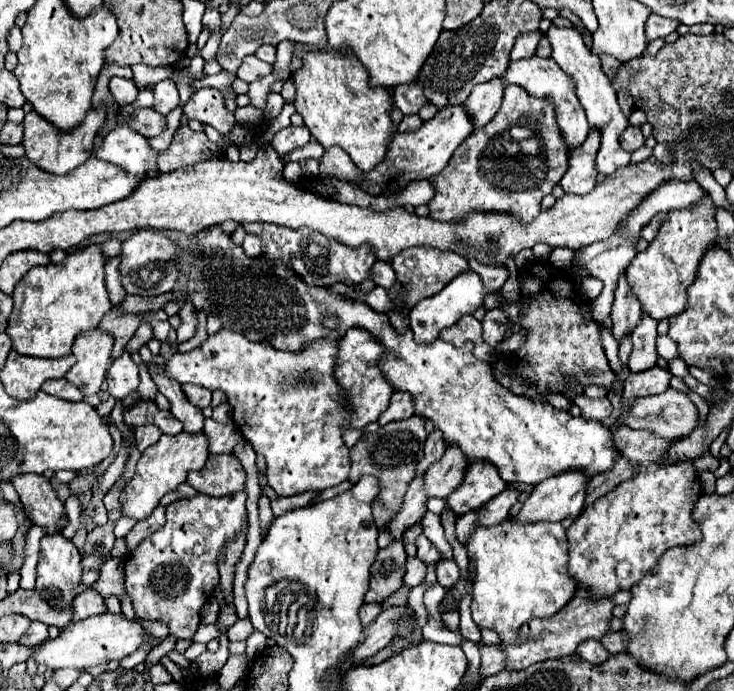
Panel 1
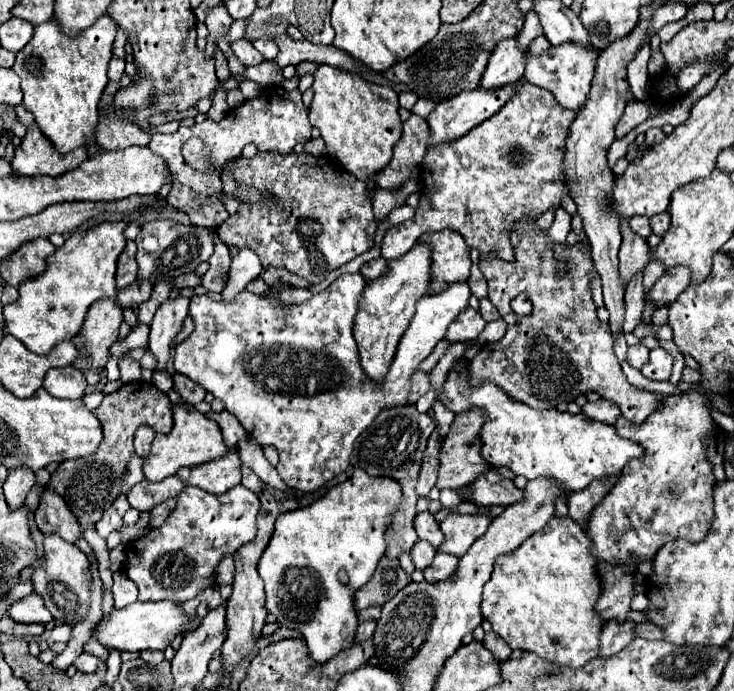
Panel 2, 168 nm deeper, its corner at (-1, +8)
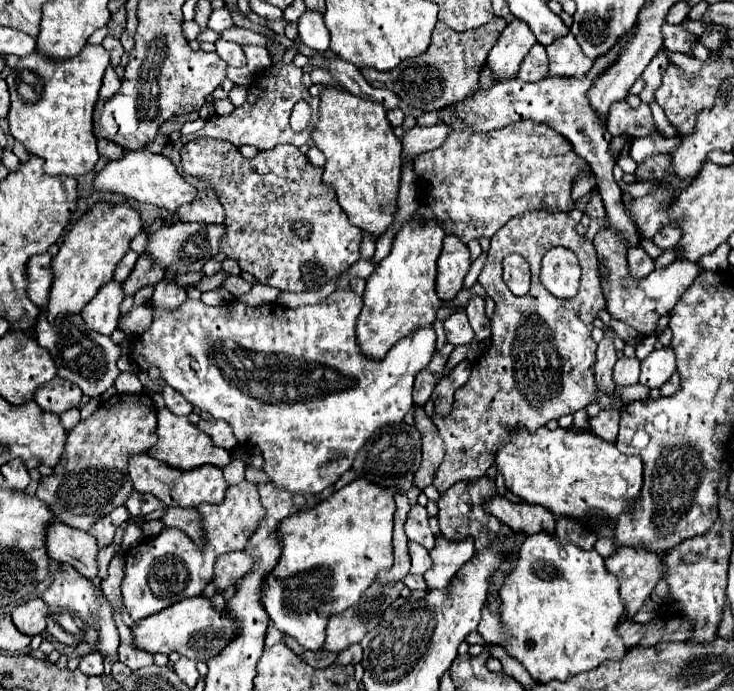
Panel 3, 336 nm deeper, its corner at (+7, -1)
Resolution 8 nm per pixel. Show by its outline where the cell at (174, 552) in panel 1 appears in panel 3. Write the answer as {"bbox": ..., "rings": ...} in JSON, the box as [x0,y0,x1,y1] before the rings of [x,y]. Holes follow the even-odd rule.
{"bbox":[122,481,264,621],"rings":[[[242,481],[236,487],[228,487],[226,497],[220,505],[198,505],[202,519],[204,541],[192,541],[184,531],[166,527],[160,535],[142,539],[136,547],[124,553],[124,579],[122,597],[124,605],[134,621],[154,615],[182,599],[202,595],[204,587],[212,581],[214,561],[218,555],[228,551],[242,551],[246,541],[256,531],[258,521],[264,517],[264,507],[258,501],[258,491],[254,483]]]}

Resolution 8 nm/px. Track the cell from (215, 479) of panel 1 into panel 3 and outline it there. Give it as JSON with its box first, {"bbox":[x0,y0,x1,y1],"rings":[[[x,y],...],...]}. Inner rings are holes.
{"bbox":[128,453,224,507],"rings":[[[134,453],[128,461],[134,489],[140,493],[152,493],[162,499],[168,507],[198,507],[200,503],[222,503],[224,499],[224,475],[216,465],[202,465],[194,471],[162,469],[162,463],[146,453]]]}

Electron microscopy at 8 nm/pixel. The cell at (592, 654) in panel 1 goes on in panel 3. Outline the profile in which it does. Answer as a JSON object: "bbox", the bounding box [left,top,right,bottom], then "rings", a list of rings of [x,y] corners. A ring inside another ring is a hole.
{"bbox":[618,619,644,649],"rings":[[[624,619],[624,621],[618,623],[618,635],[622,637],[626,649],[634,647],[642,639],[642,633],[644,633],[642,625],[638,625],[638,623],[630,621],[630,619]]]}

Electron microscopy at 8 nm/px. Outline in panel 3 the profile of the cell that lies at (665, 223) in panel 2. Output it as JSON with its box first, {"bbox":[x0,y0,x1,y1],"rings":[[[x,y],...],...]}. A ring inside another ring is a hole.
{"bbox":[654,227,680,249],"rings":[[[662,227],[656,235],[654,235],[654,243],[660,247],[660,249],[672,249],[676,243],[678,243],[678,239],[680,239],[680,229],[676,229],[676,227]]]}

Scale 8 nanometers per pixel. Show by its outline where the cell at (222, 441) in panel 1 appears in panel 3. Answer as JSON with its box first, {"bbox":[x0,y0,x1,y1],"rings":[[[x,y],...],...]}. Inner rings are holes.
{"bbox":[198,419,236,449],"rings":[[[200,419],[198,421],[198,429],[204,431],[206,435],[212,437],[212,441],[218,445],[218,447],[224,447],[224,449],[234,449],[236,447],[236,437],[232,433],[232,427],[226,423],[226,421],[216,421],[216,419]]]}

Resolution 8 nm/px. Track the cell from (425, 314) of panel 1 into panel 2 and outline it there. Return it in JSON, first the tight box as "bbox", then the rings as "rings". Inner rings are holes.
{"bbox":[174,274,470,492],"rings":[[[342,274],[324,292],[314,294],[302,304],[272,302],[266,296],[256,296],[248,290],[240,292],[232,302],[218,302],[208,294],[194,296],[190,300],[194,332],[174,348],[176,372],[188,376],[214,398],[222,400],[224,408],[240,420],[244,430],[258,440],[258,444],[274,446],[278,450],[280,462],[276,470],[288,488],[314,492],[348,468],[356,438],[384,408],[406,404],[412,374],[446,336],[450,322],[466,308],[470,298],[468,282],[458,282],[440,294],[420,298],[410,328],[398,344],[384,384],[372,384],[360,368],[360,354],[352,336],[352,324],[364,286],[366,280],[362,274]]]}

